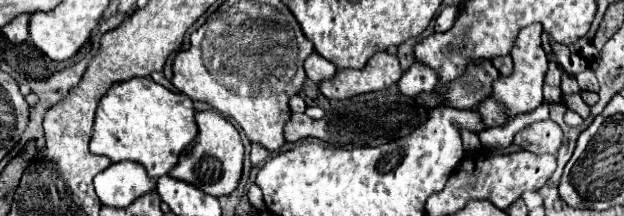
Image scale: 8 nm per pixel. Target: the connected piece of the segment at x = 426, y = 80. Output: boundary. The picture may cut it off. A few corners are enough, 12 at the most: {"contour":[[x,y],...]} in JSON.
{"contour":[[412,64],[398,90],[408,98],[432,92],[438,76],[428,66]]}

